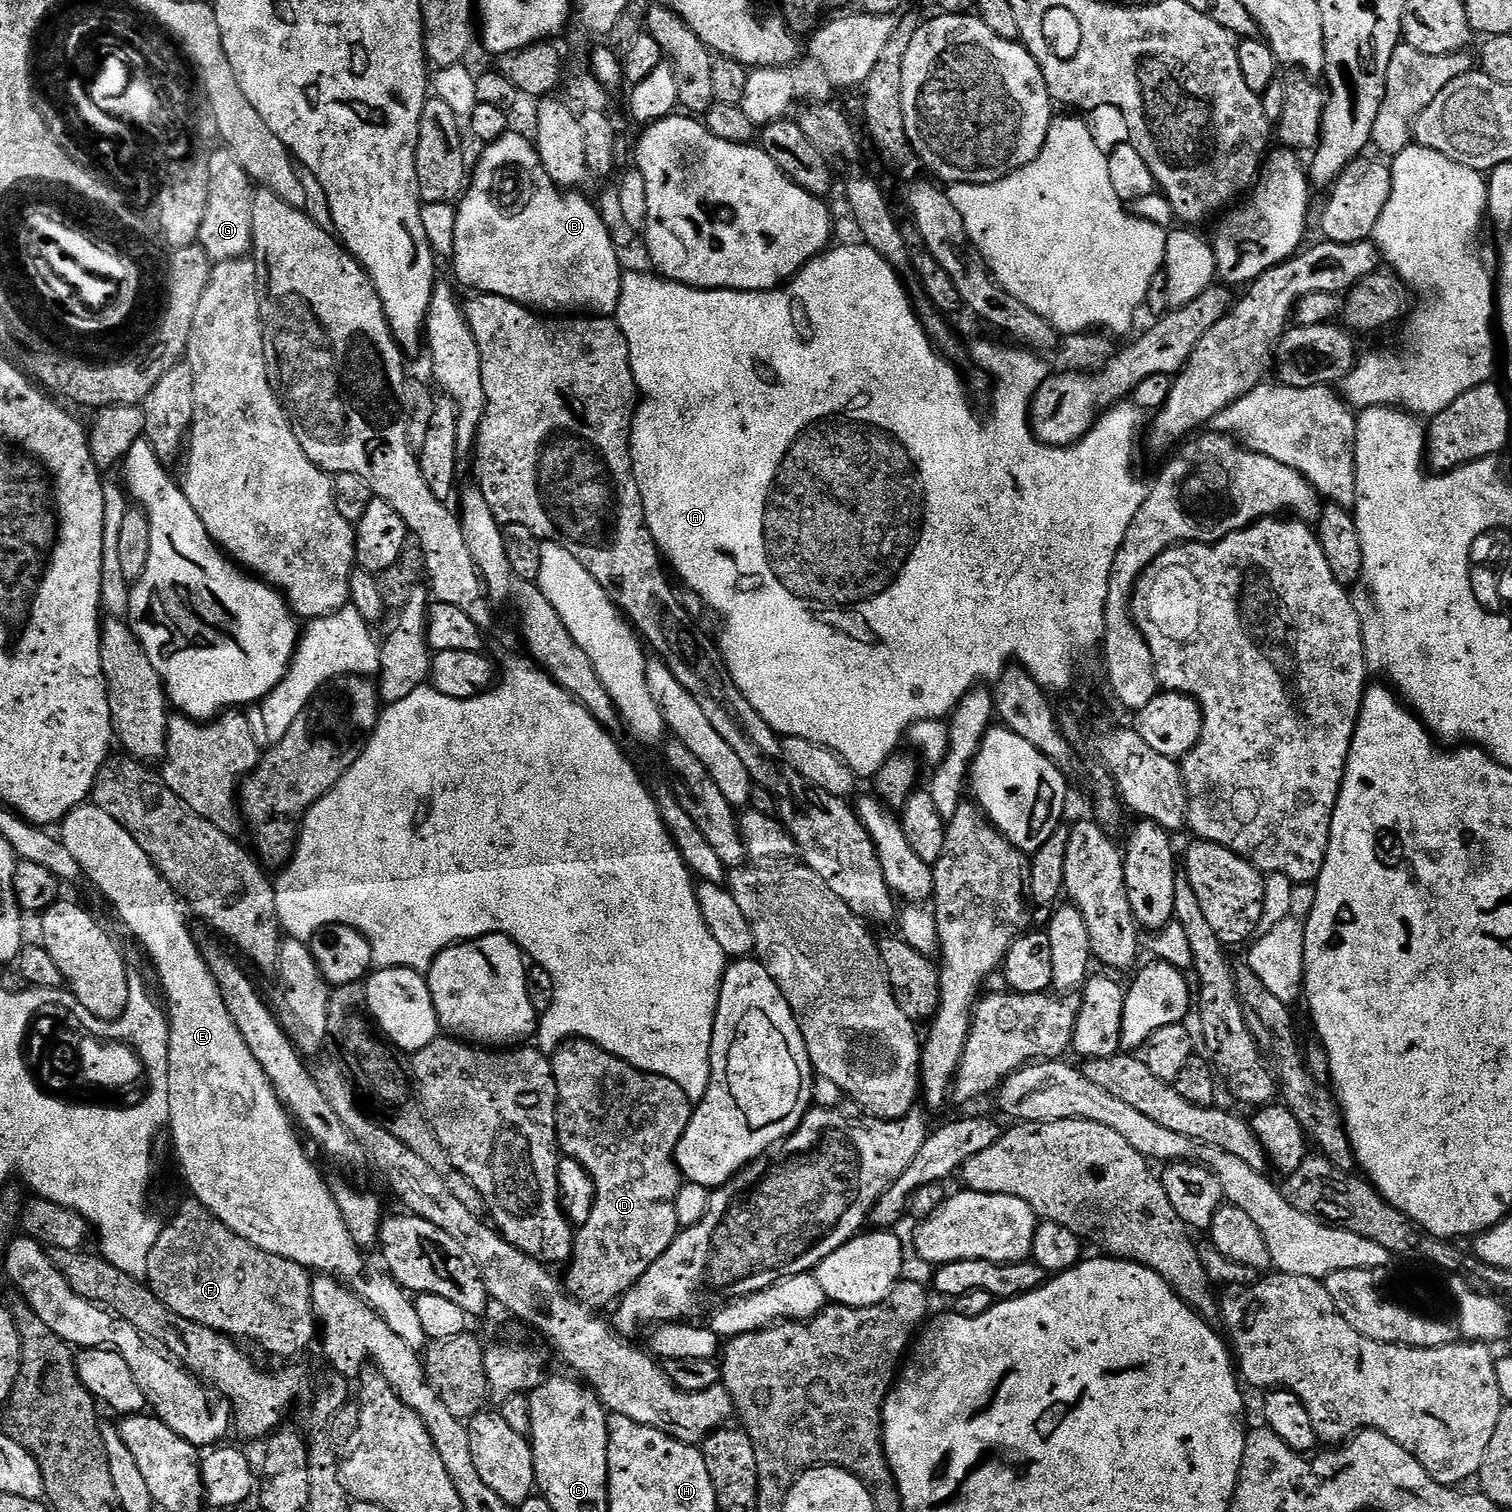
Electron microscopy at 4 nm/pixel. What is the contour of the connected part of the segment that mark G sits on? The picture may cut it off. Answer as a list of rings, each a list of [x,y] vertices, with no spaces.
[[[217,147],[217,152],[207,153],[206,159],[210,170],[210,198],[206,202],[206,216],[202,218],[199,245],[213,262],[221,260],[239,260],[252,252],[252,193],[253,181],[249,180],[246,170],[234,158],[234,154],[226,148]]]

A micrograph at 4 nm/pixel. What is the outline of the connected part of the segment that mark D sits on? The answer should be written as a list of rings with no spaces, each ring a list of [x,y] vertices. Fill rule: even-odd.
[[[566,1040],[555,1052],[551,1053],[550,1059],[556,1083],[556,1142],[559,1151],[567,1159],[578,1162],[587,1170],[596,1191],[594,1214],[590,1214],[590,1222],[579,1225],[574,1236],[572,1259],[567,1265],[569,1268],[566,1288],[581,1304],[586,1304],[593,1310],[604,1310],[607,1304],[615,1305],[624,1293],[629,1292],[636,1285],[636,1281],[642,1278],[642,1274],[646,1274],[646,1270],[650,1270],[650,1266],[654,1266],[654,1262],[658,1262],[658,1258],[662,1258],[662,1254],[666,1254],[666,1250],[674,1242],[676,1235],[682,1231],[676,1213],[676,1199],[682,1187],[680,1167],[676,1165],[676,1147],[690,1122],[694,1102],[688,1097],[686,1090],[682,1090],[682,1086],[678,1086],[678,1082],[670,1082],[670,1078],[643,1072],[630,1062],[610,1054],[605,1048],[599,1048],[597,1044],[589,1040]]]

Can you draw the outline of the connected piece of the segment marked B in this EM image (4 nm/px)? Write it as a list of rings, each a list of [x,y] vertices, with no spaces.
[[[516,130],[508,131],[502,138],[498,138],[492,144],[483,149],[480,161],[474,164],[470,172],[470,183],[466,191],[461,195],[456,209],[456,226],[454,236],[454,250],[450,257],[452,268],[456,271],[456,276],[471,291],[485,296],[501,296],[507,300],[514,301],[515,304],[523,304],[525,308],[539,310],[544,314],[587,314],[589,316],[615,317],[616,307],[620,301],[620,291],[622,290],[622,267],[620,268],[621,253],[614,246],[610,238],[610,230],[606,230],[606,222],[602,222],[600,211],[596,209],[595,203],[591,199],[579,196],[579,191],[565,190],[553,182],[550,174],[542,166],[540,156],[536,153],[535,143],[528,140],[522,133]]]

